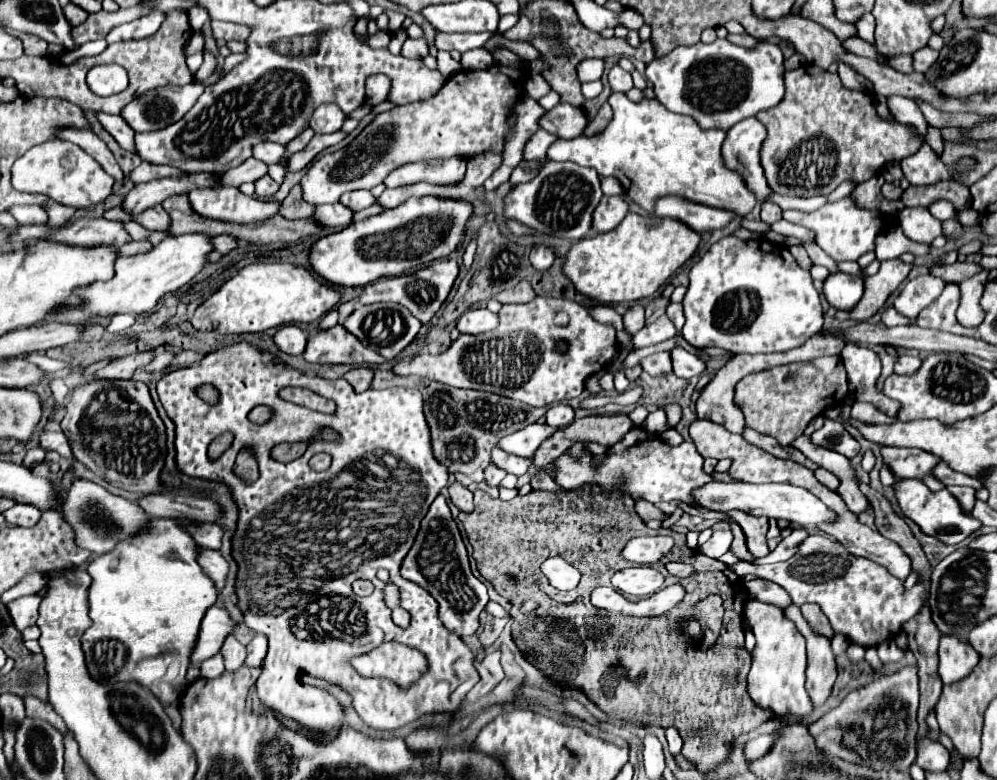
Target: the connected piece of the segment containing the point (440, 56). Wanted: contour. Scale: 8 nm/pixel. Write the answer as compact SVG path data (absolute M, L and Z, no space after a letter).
M438 51L436 58L437 69L446 79L455 76L462 70L461 64L455 61L447 51Z

